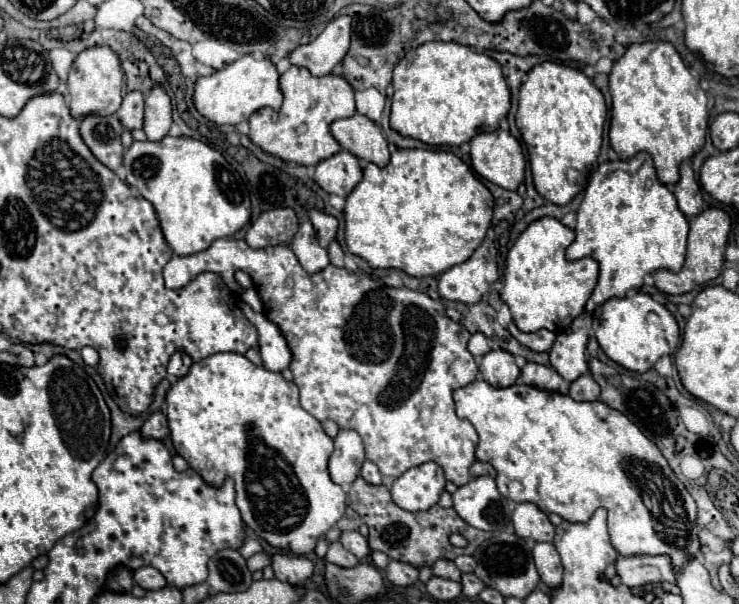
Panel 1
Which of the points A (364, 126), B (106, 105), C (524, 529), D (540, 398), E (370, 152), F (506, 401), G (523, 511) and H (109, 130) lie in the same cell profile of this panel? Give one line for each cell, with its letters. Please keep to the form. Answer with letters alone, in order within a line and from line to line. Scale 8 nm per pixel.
A E
B
C G
D F
H

